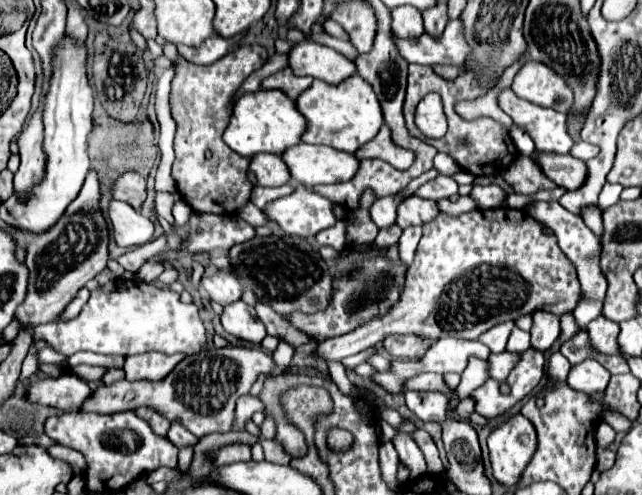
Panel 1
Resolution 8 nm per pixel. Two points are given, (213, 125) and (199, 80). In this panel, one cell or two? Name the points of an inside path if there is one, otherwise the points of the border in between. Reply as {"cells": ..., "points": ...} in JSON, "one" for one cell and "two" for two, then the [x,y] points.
{"cells":"one","points":[[201,106]]}

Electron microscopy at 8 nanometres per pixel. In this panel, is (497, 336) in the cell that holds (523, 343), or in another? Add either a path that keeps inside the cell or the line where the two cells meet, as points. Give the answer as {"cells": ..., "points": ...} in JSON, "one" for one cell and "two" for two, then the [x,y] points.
{"cells":"two","points":[[505,350],[509,336],[515,328]]}

